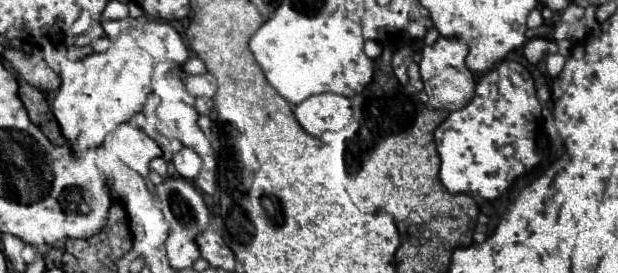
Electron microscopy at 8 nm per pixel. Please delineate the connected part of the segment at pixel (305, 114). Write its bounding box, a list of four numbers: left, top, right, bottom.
[295,94,353,136]

